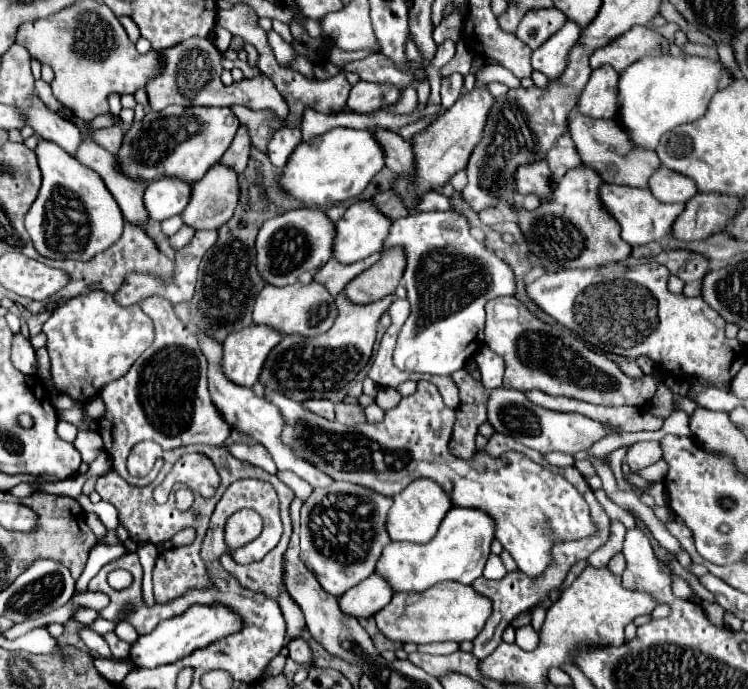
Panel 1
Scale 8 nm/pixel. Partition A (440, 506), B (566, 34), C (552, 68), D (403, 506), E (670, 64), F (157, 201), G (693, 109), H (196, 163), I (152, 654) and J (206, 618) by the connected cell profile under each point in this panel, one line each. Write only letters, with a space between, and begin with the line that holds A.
A D
B C
E G
F
H
I J

